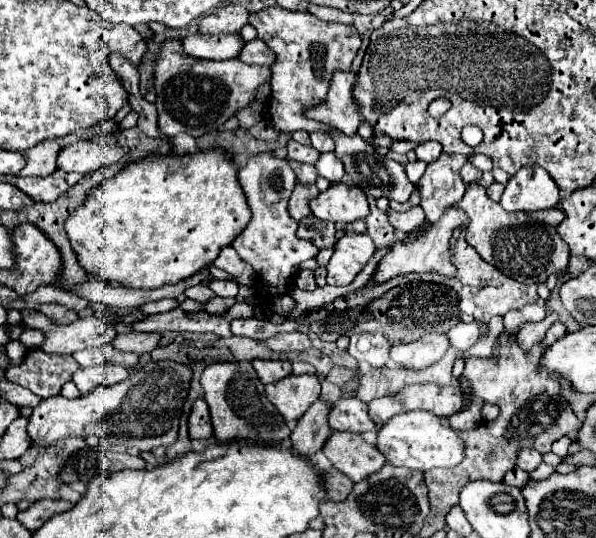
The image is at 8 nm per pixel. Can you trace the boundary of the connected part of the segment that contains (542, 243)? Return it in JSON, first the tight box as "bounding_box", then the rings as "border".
{"bounding_box":[456,183,568,285],"border":[[[478,183],[466,187],[466,193],[462,201],[456,203],[456,207],[464,209],[470,219],[466,241],[478,251],[478,255],[486,263],[494,265],[504,275],[518,279],[526,285],[546,283],[552,273],[562,271],[568,265],[568,245],[556,233],[558,223],[564,219],[564,213],[560,209],[544,209],[536,213],[508,213],[500,207],[500,203],[492,201],[486,195],[486,189]]]}

